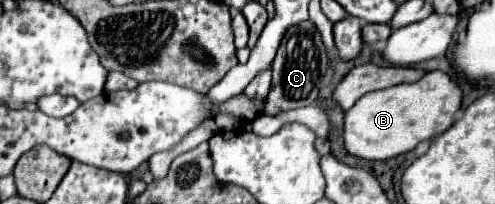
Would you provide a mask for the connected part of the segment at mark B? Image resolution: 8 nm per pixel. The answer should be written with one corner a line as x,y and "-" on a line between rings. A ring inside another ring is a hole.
443,71
425,73
419,81
409,85
395,85
391,89
363,95
343,117
343,147
349,155
381,161
407,153
417,143
433,139
447,131
453,115
461,107
461,89

